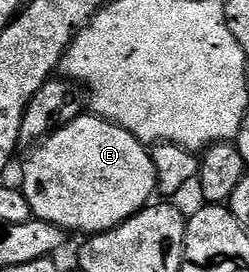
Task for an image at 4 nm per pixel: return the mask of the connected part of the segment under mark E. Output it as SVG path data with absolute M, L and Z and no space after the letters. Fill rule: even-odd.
M75 118L70 125L53 130L33 150L36 151L32 159L24 166L24 195L26 200L30 200L32 213L39 221L54 224L65 232L81 230L84 236L91 236L102 234L105 230L114 230L145 209L150 202L148 197L157 193L156 169L149 147L135 134L106 118Z

